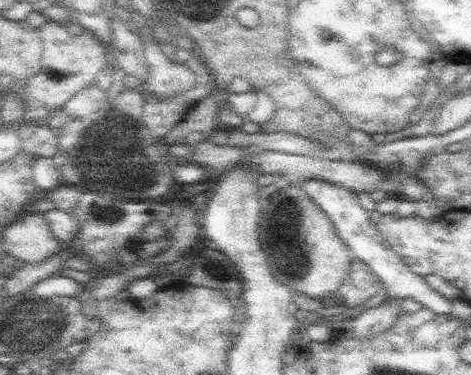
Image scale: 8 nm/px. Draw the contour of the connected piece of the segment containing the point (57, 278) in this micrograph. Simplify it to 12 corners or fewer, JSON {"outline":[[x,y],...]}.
{"outline":[[59,271],[29,290],[35,299],[86,297],[89,288]]}

